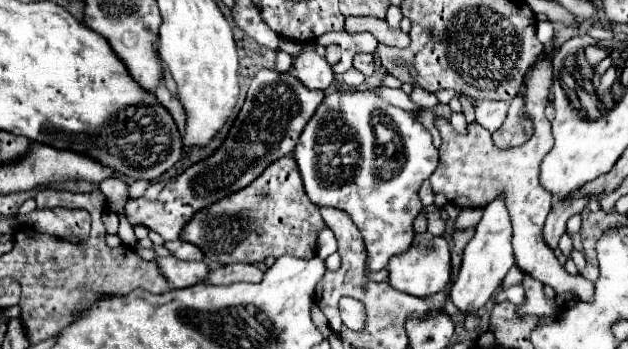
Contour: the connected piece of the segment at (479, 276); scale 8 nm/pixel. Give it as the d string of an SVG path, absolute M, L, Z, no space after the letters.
M495 199L487 207L483 207L483 219L477 224L474 237L463 251L463 263L451 287L451 299L459 313L477 315L477 311L495 295L495 289L503 283L507 271L513 265L515 259L511 247L511 217L503 199Z

